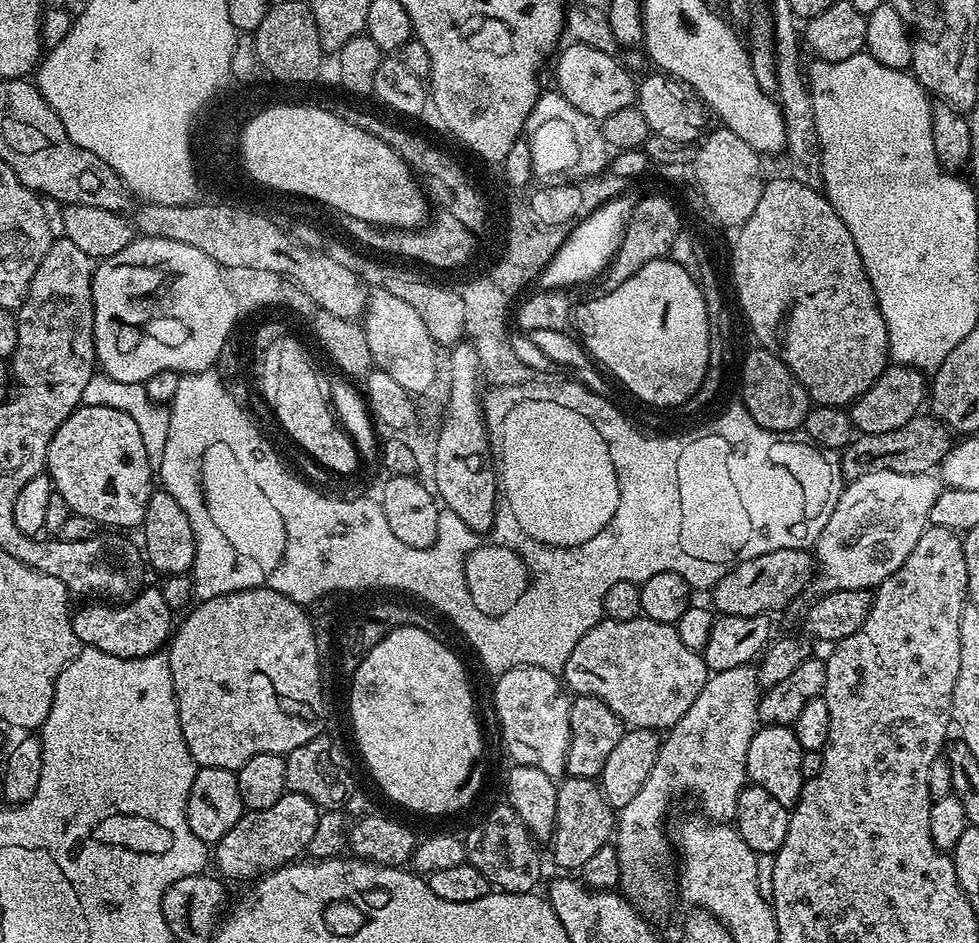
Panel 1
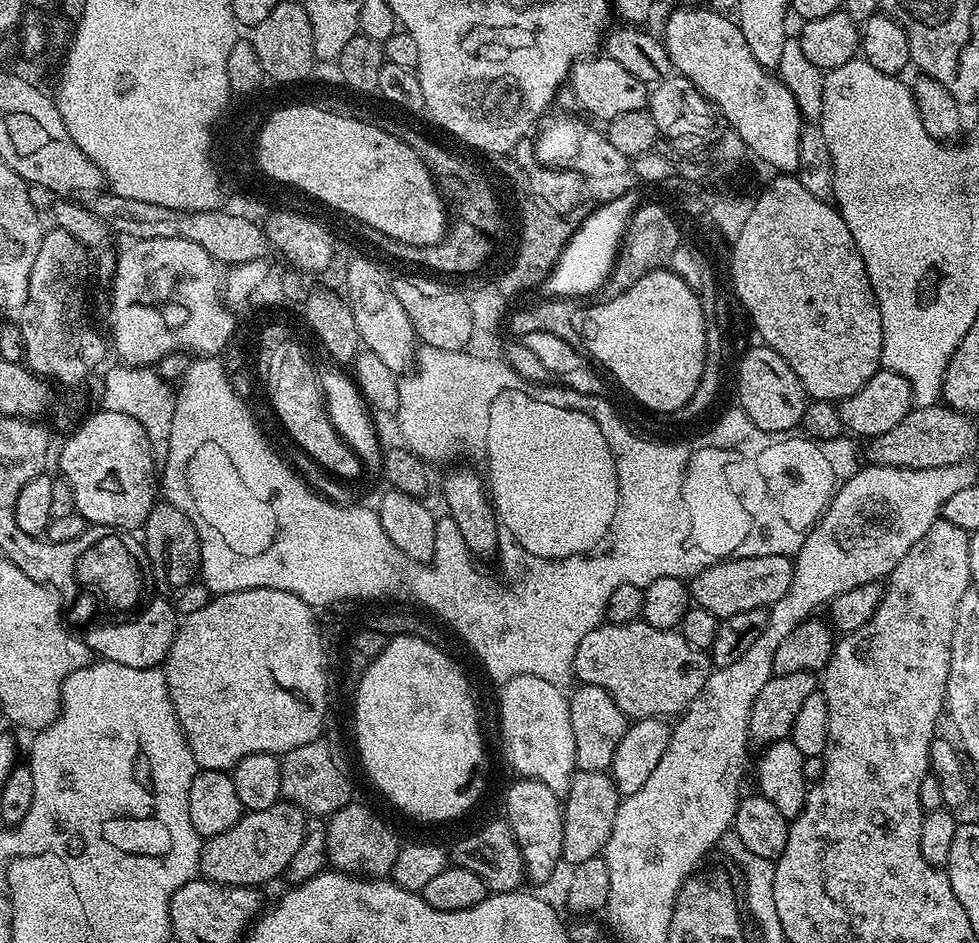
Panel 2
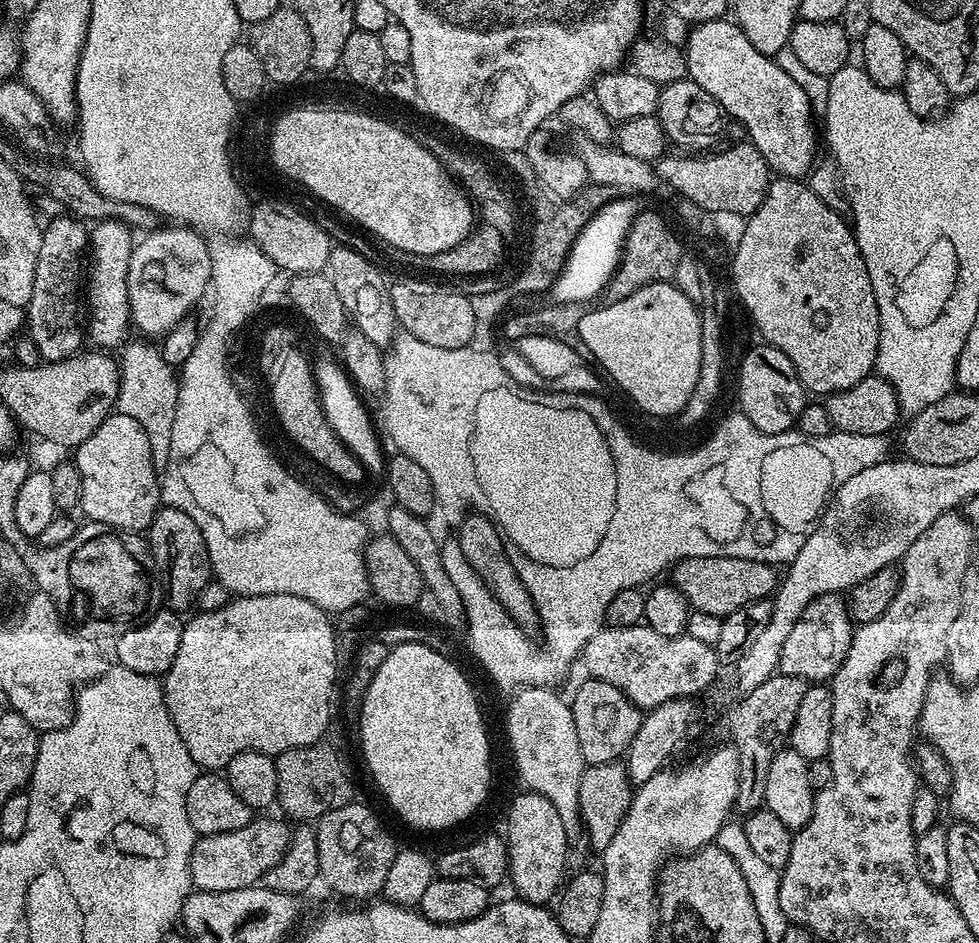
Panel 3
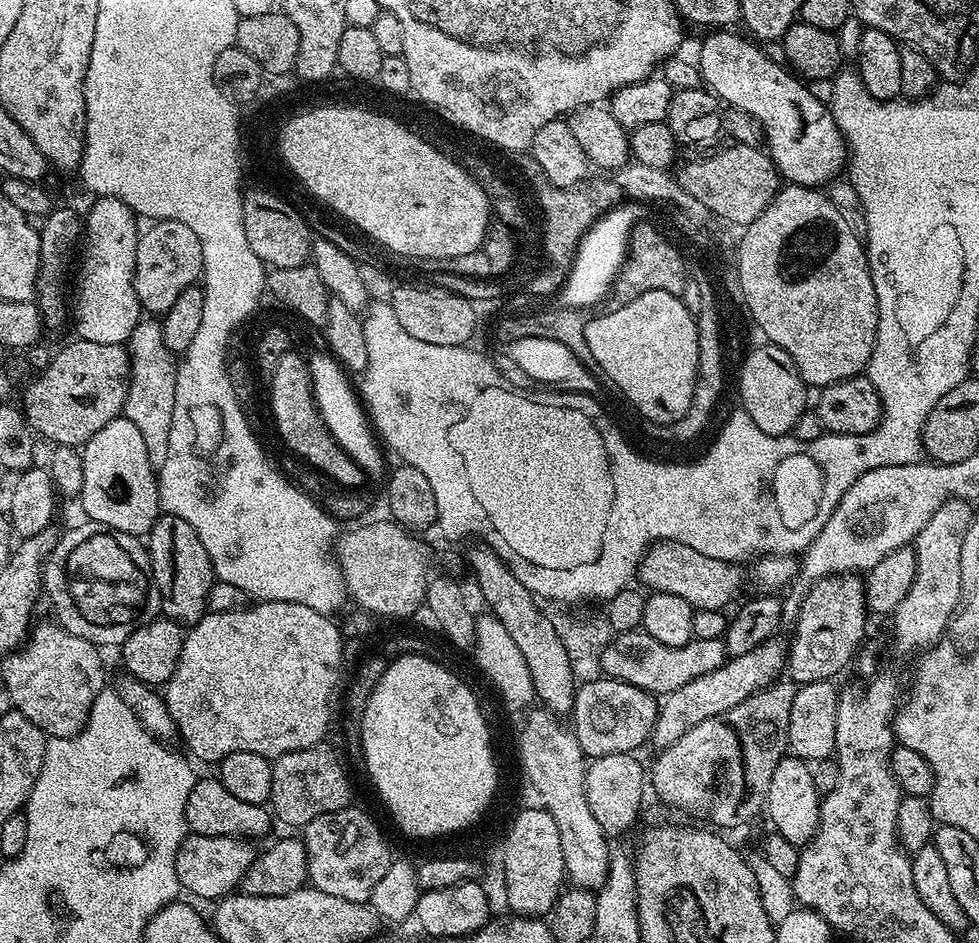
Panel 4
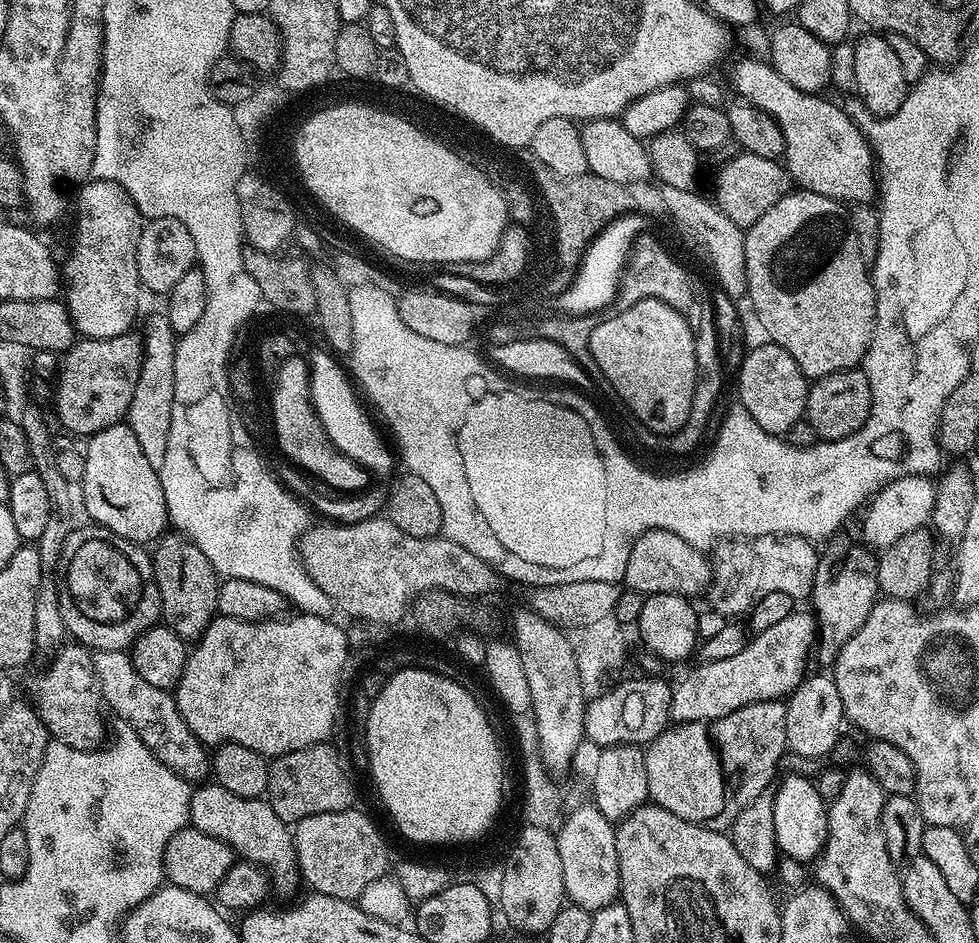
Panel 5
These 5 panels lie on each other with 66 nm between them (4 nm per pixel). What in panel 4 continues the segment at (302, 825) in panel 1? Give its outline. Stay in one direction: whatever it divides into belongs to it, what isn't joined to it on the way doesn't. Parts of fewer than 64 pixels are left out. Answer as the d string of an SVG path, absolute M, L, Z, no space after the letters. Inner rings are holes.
M189 834L184 837L176 859L176 873L181 889L197 896L200 900L219 901L239 889L242 874L250 870L258 855L247 839L239 836L198 836Z

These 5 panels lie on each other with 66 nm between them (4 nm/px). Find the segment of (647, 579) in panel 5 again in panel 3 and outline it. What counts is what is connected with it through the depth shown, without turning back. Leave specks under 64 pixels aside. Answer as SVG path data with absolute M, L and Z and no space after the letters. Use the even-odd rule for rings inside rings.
M687 556L676 561L670 580L688 600L689 609L726 617L755 600L769 599L778 587L777 569L770 564L729 556Z

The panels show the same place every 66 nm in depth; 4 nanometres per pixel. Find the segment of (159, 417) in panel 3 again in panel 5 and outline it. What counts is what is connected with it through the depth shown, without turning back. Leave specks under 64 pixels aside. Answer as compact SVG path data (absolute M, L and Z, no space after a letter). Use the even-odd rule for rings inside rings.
M160 311L150 315L142 331L144 354L142 370L139 372L138 385L134 398L128 408L127 421L134 430L142 454L149 459L149 465L159 471L166 458L167 443L170 436L170 416L173 414L174 396L174 354L176 353L177 333L170 326L167 313Z

